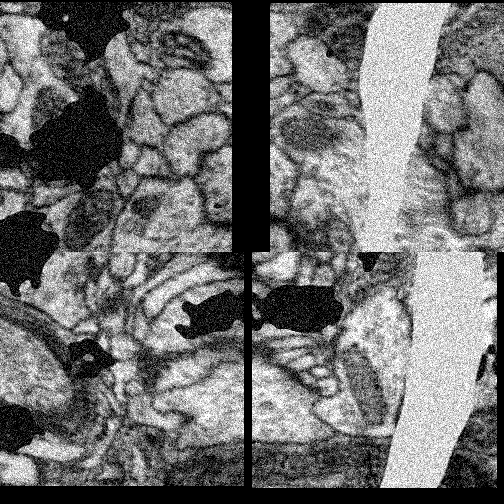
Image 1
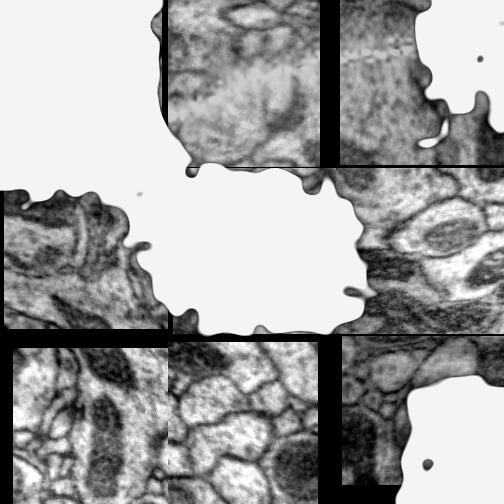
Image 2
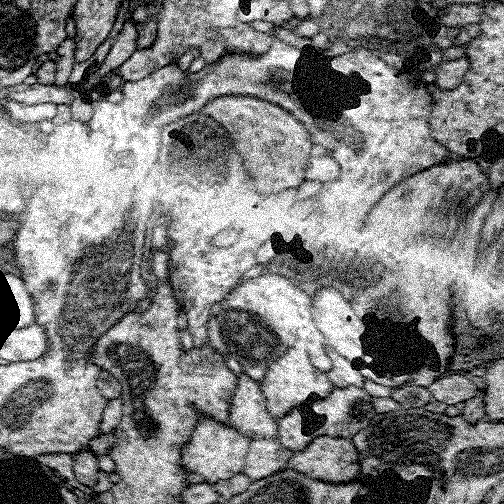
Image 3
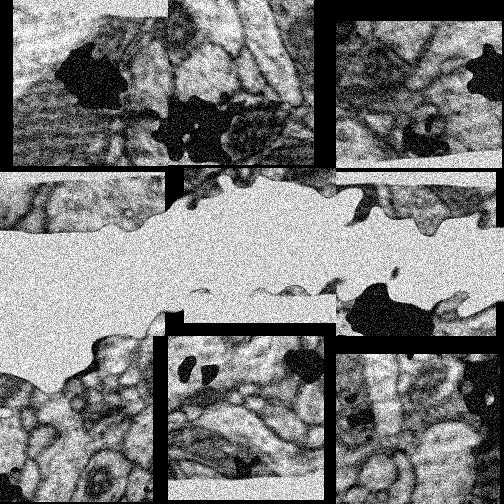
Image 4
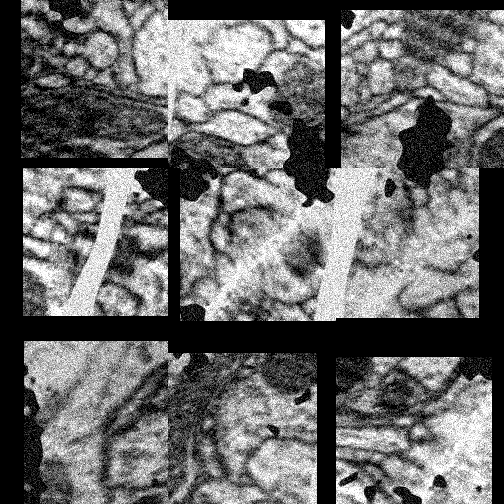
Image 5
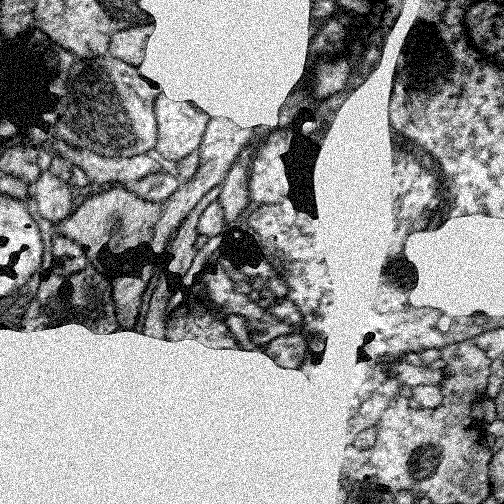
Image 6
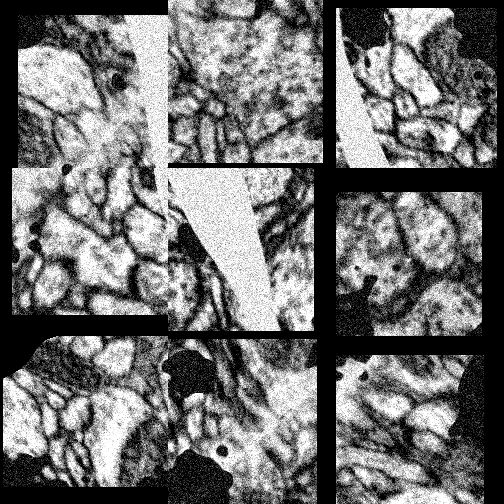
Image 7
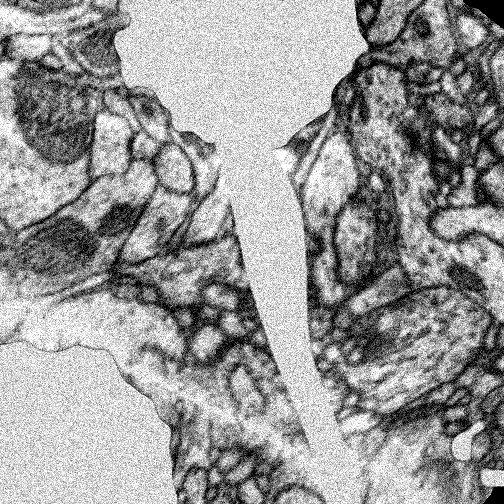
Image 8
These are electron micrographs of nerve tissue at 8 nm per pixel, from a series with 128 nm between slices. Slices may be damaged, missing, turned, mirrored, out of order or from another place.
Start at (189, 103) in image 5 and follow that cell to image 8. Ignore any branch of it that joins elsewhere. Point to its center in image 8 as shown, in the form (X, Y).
(144, 146)

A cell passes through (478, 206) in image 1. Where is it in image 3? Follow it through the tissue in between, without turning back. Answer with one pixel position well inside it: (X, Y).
(475, 413)

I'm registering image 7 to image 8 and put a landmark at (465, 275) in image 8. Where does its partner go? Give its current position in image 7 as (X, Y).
(309, 133)

